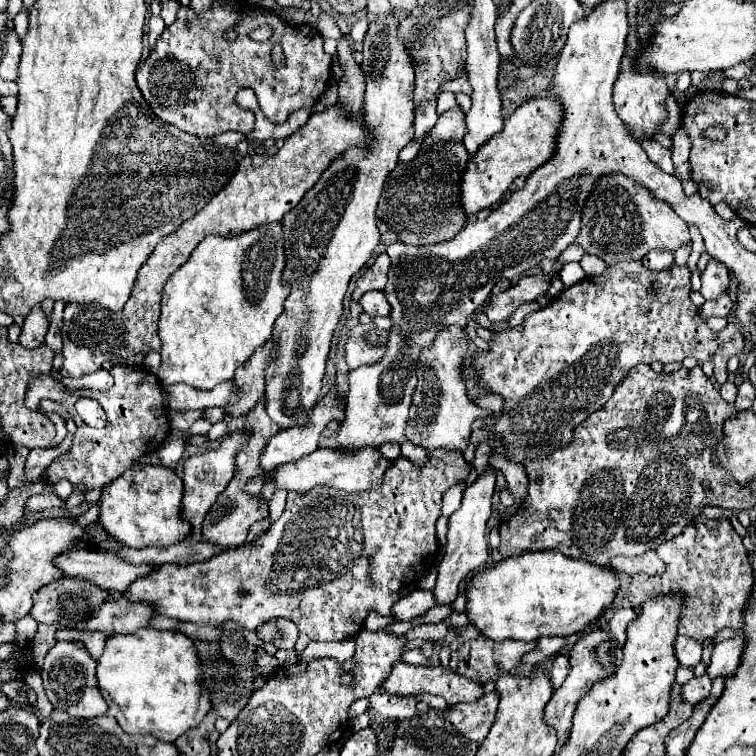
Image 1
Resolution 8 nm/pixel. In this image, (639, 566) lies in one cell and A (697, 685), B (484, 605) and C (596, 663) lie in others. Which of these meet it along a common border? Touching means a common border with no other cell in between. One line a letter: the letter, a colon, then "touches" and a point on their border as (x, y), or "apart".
A: apart
B: touches (614, 570)
C: apart

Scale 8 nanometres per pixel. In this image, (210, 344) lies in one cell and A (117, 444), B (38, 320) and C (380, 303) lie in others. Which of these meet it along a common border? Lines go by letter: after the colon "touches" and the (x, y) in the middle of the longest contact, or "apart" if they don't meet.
A: touches (159, 379)
B: apart
C: apart

